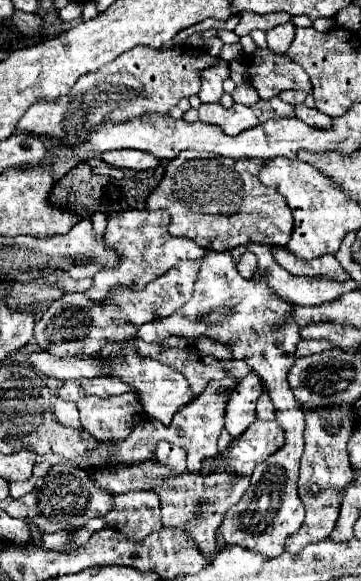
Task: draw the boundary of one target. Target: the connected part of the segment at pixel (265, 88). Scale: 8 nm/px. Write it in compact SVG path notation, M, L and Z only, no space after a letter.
M257 50L249 66L251 86L259 92L261 100L269 100L283 90L303 90L311 94L311 82L307 72L293 64L287 56L273 54L271 50Z

